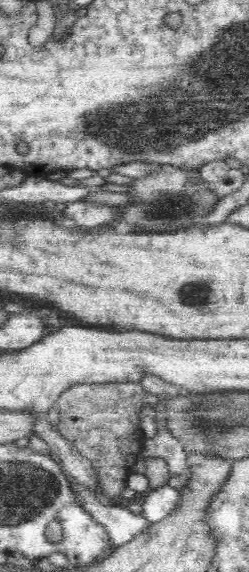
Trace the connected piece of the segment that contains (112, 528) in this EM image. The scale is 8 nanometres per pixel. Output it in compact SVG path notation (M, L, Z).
M66 474L66 480L74 489L78 504L82 505L82 509L106 528L109 538L112 539L113 548L129 542L153 523L143 517L143 512L135 515L127 508L117 505L105 506L95 496L96 491L80 485L70 474Z

